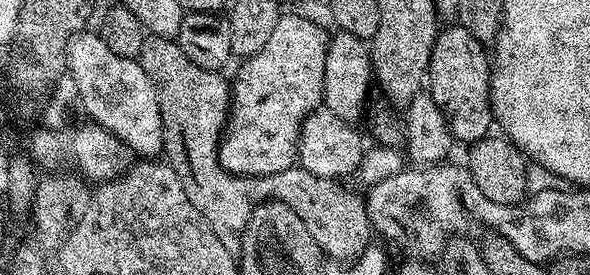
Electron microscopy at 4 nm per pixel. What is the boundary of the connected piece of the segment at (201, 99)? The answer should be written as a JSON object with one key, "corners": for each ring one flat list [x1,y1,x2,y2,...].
{"corners":[[148,37,143,43,143,51,139,53,137,61,143,65,149,80,153,80,155,85,163,120,163,154,166,161,177,172,185,188,185,196,189,196,193,208,197,208,197,212,201,212,209,228,217,232,217,240,225,244,230,254,238,255,243,230,247,227,239,210,247,210,247,202,231,202,231,198,235,198,235,190,223,190,223,186,231,186,231,175,219,163,218,155,219,143,231,108,231,82,223,79,224,75,218,70,206,70,193,64,193,60,189,60,185,52,178,50,176,43,170,38]]}

